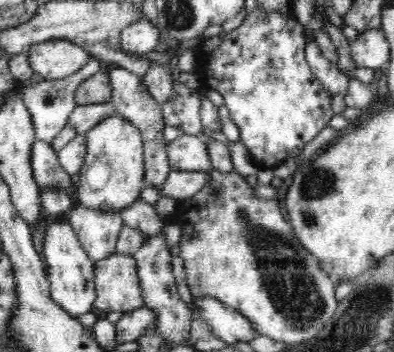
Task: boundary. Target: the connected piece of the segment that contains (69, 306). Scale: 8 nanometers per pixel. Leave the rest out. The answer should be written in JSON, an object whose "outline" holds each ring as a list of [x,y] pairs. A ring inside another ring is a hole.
{"outline":[[[65,217],[51,219],[46,226],[44,242],[44,258],[46,274],[50,283],[53,301],[73,316],[80,316],[94,310],[96,287],[94,286],[94,264],[84,251],[78,235]]]}

